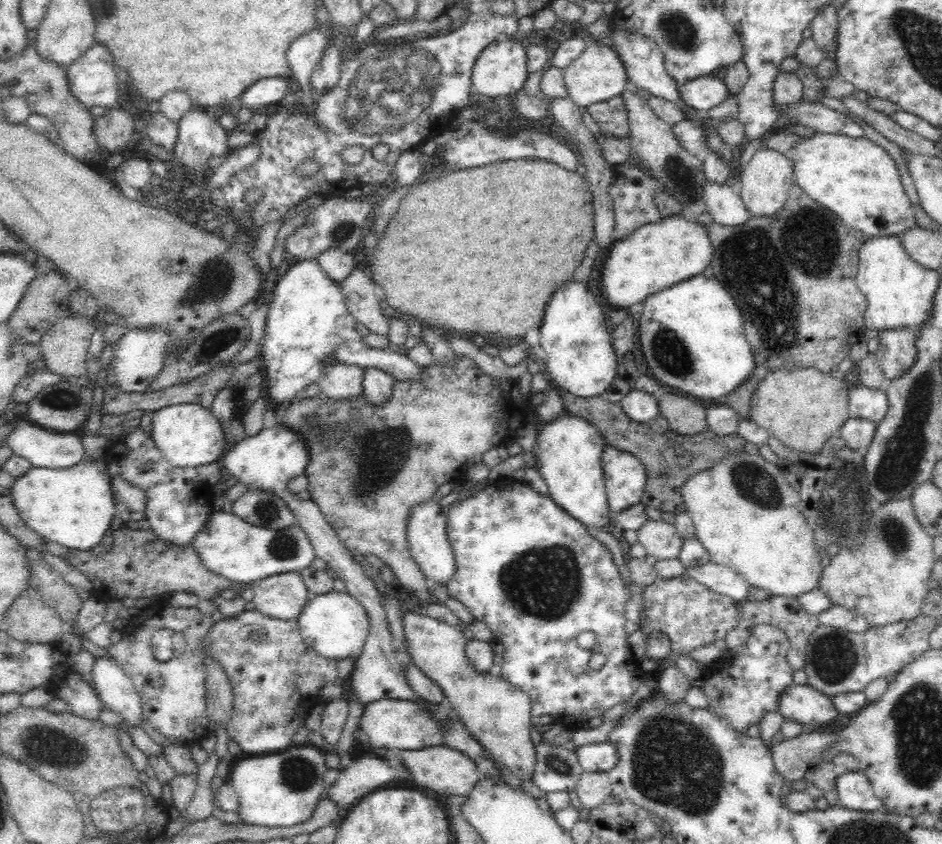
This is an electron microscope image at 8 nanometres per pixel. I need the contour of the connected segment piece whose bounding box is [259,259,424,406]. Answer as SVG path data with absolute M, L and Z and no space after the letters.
M316 259L296 260L282 278L278 280L272 290L272 300L266 319L265 336L260 342L260 357L265 371L265 389L263 394L269 398L274 406L296 396L296 392L304 390L312 381L317 381L322 374L324 364L334 361L336 364L354 366L355 368L379 368L395 378L395 381L417 381L423 377L424 367L418 366L410 357L388 349L369 347L355 327L357 320L353 317L340 285L334 282L328 274L322 270Z

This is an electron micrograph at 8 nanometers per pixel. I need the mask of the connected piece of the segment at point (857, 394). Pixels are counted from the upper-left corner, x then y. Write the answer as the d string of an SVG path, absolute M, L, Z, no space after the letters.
M864 385L854 386L848 394L848 416L853 419L864 419L878 422L884 418L886 410L886 393L884 387L869 389Z

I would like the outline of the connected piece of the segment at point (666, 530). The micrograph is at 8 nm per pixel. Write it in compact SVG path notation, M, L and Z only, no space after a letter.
M649 518L636 533L637 542L645 548L648 557L662 560L676 558L680 554L683 539L672 523Z

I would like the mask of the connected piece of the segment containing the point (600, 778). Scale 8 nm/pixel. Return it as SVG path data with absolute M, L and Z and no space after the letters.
M606 772L583 773L573 791L576 804L582 808L594 808L612 797L611 780Z

